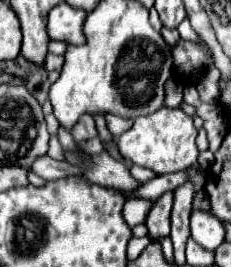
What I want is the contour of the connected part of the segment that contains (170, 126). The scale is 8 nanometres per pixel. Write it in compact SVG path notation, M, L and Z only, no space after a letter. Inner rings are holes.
M163 106L153 114L139 116L135 124L117 138L119 154L139 166L145 166L153 170L155 174L169 174L169 172L181 172L197 164L197 128L193 126L193 118L187 116L181 108L169 108Z

